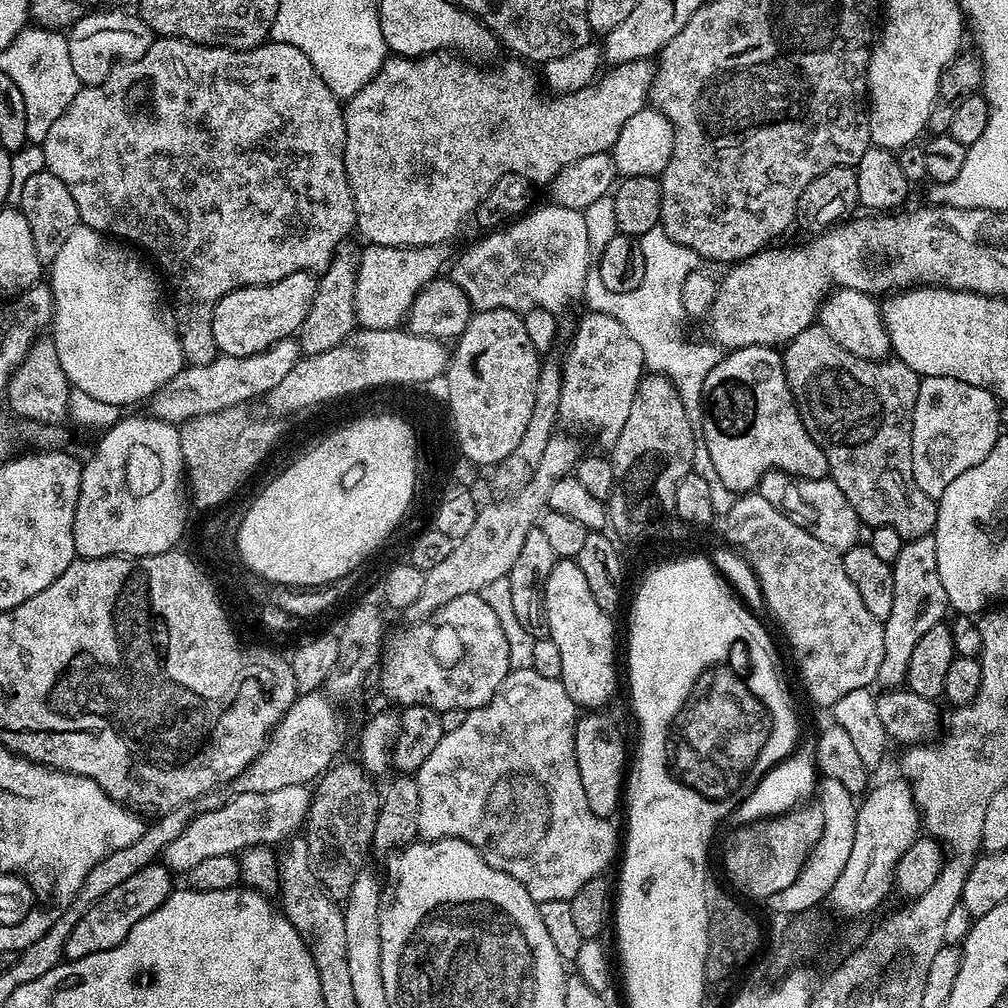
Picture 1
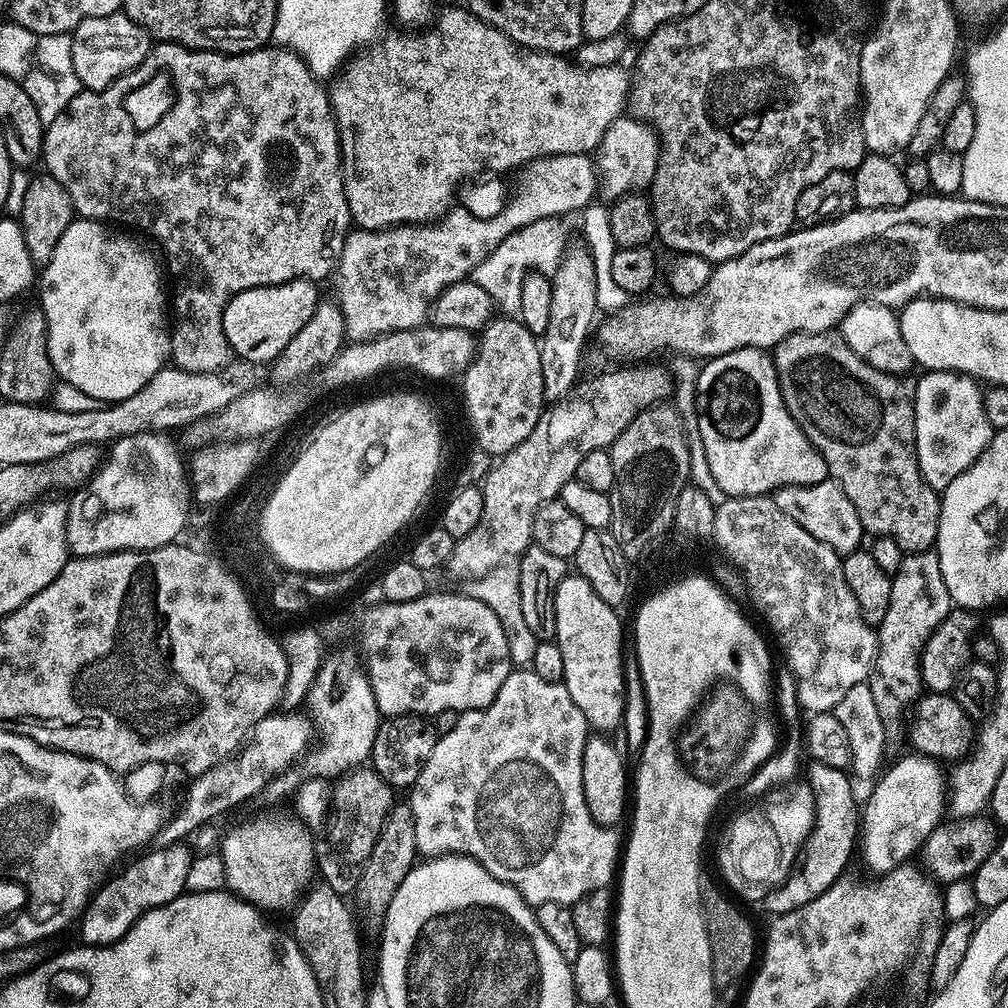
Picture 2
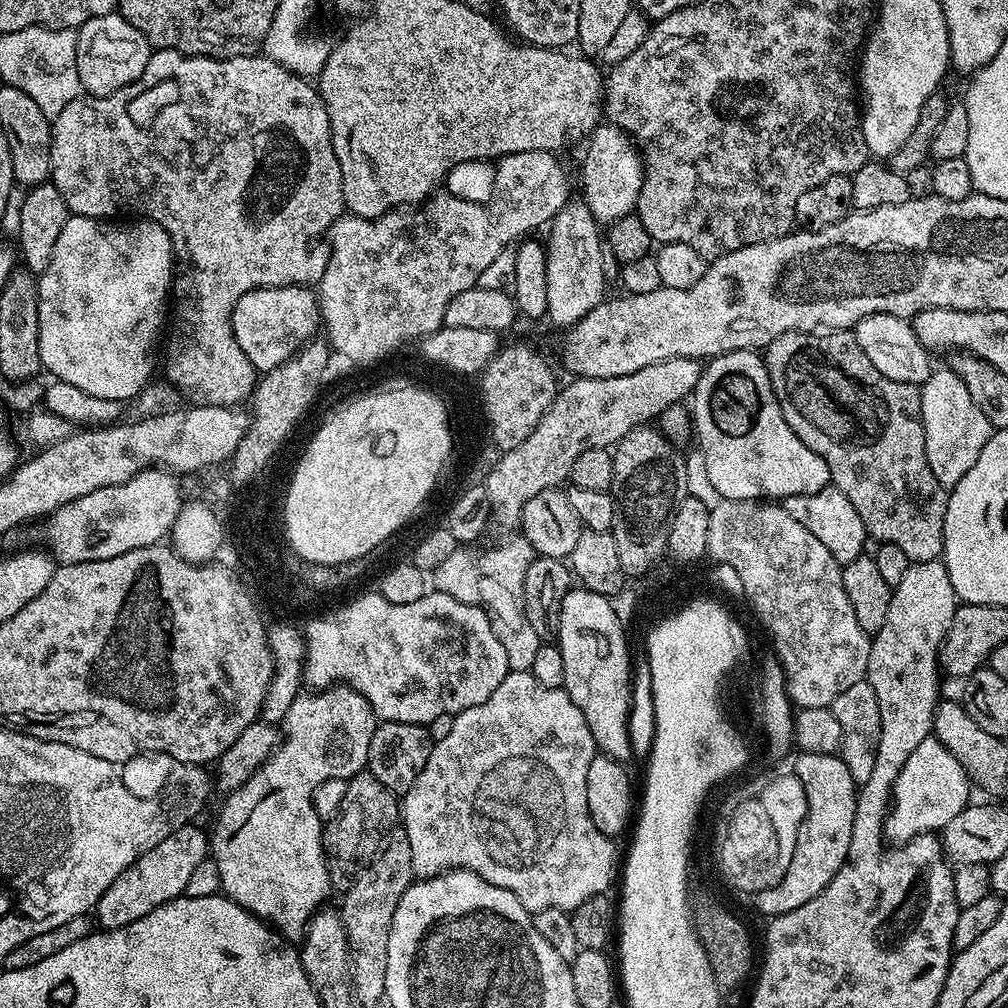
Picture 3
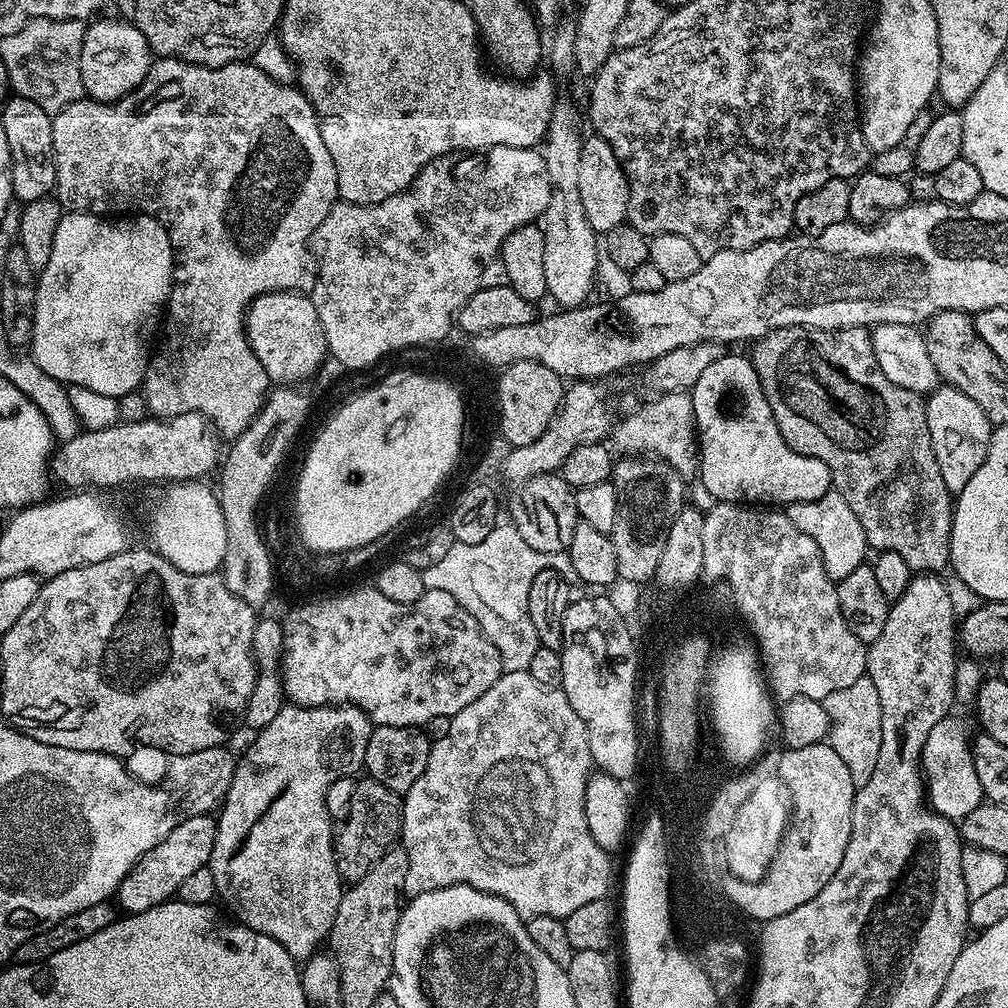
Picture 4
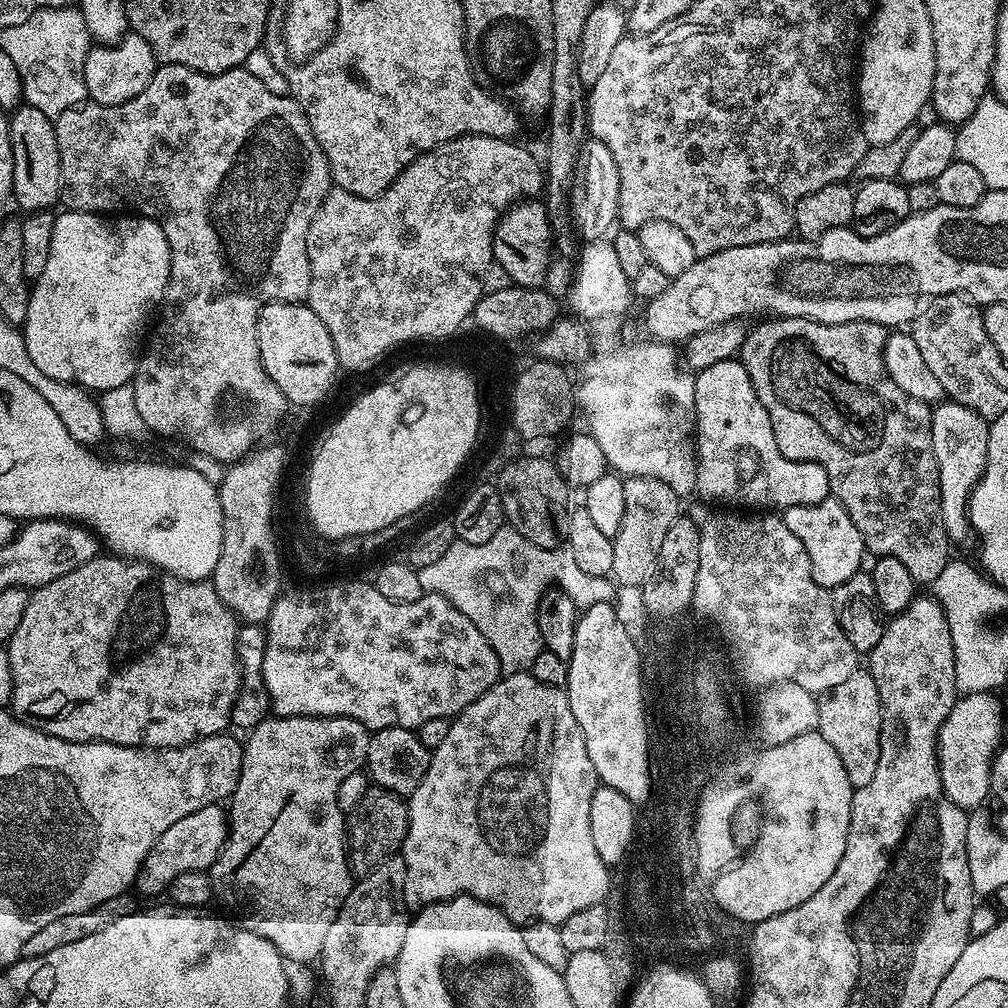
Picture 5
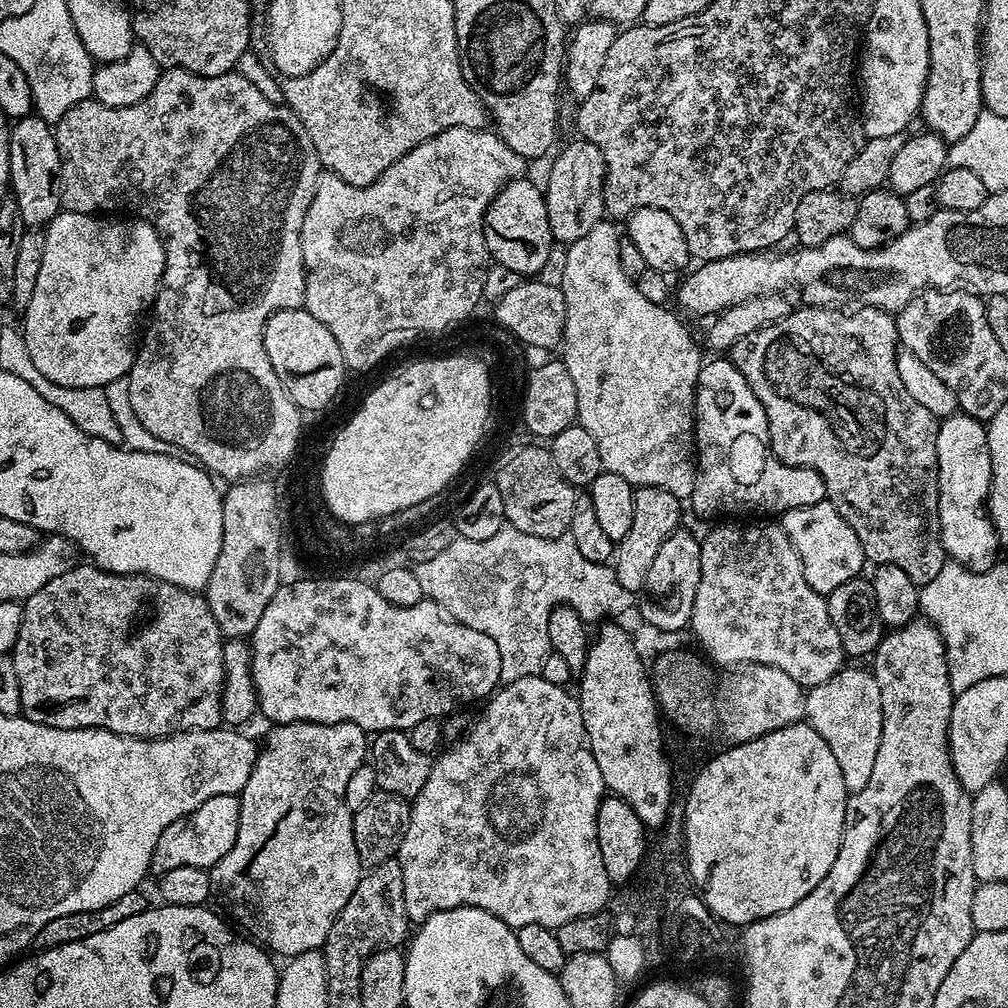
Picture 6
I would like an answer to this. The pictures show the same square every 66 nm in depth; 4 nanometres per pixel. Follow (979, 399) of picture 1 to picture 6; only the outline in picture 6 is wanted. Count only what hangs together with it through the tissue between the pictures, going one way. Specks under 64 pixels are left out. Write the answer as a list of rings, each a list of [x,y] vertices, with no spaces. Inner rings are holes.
[[[957,414],[955,416],[943,417],[942,423],[936,430],[936,449],[938,450],[938,514],[940,515],[940,534],[944,537],[945,553],[950,554],[953,561],[959,562],[965,568],[983,570],[992,567],[994,557],[992,552],[1001,551],[1000,537],[994,534],[991,519],[986,518],[986,497],[992,489],[992,463],[990,462],[990,450],[986,446],[986,428],[983,423],[976,421],[973,416]]]

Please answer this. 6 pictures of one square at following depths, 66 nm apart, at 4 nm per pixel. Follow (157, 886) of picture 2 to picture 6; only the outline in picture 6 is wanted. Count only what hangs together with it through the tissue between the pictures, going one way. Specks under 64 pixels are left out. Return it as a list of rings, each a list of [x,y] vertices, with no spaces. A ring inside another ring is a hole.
[[[219,796],[210,798],[210,802],[202,802],[198,810],[194,810],[186,818],[162,830],[162,838],[158,838],[158,846],[152,855],[151,871],[156,872],[155,875],[161,878],[168,871],[179,867],[200,867],[211,870],[228,853],[230,846],[234,846],[239,821],[239,796]]]

